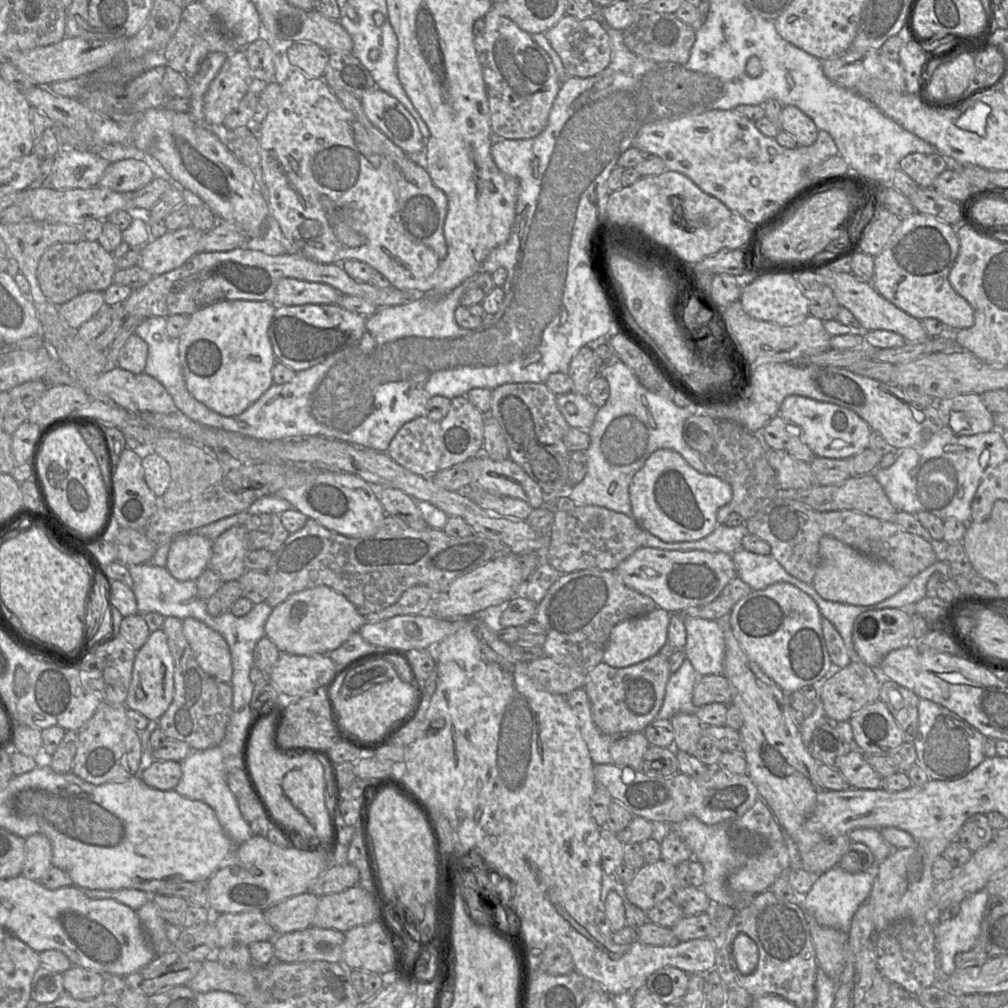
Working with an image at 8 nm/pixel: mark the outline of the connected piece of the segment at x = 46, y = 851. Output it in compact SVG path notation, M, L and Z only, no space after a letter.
M35 833L24 839L25 862L22 875L33 881L41 881L52 866L52 845L43 834Z

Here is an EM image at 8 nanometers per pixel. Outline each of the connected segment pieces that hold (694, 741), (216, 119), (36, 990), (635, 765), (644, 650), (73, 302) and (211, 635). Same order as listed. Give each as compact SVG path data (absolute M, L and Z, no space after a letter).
M678 713L671 718L674 730L674 750L696 755L699 739L704 735L703 725L693 714Z
M240 48L227 56L208 87L203 105L205 120L210 124L222 125L225 118L237 108L251 89L251 70L244 50Z
M41 965L31 984L31 1002L46 1004L56 1001L64 993L63 974Z
M644 732L630 733L616 737L609 748L614 764L642 771L643 756L650 743Z
M657 607L645 615L626 619L616 624L610 632L602 662L614 668L625 668L658 654L668 641L670 615L671 613Z
M88 291L58 306L59 314L65 323L73 329L79 329L107 305L104 293Z
M191 617L182 620L182 630L203 671L218 681L230 684L233 669L226 640L203 622Z

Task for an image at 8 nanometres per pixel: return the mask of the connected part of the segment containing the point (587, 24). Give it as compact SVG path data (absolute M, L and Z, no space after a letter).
M565 14L545 32L545 37L560 57L567 77L590 77L604 70L610 63L609 36L604 26L596 18L577 19Z

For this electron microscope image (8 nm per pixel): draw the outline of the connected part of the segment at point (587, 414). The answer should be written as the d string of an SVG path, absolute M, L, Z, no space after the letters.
M568 392L556 396L557 407L570 427L589 430L598 408L587 396Z

